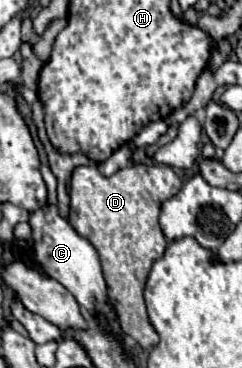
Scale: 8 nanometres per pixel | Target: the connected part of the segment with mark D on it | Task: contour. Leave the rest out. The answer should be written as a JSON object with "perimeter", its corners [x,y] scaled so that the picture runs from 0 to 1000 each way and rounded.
{"perimeter":[[[541,443],[537,454],[430,481],[397,454],[314,454],[289,492],[289,611],[355,644],[413,693],[446,807],[496,861],[504,899],[554,916],[595,948],[653,932],[653,905],[612,872],[595,829],[595,769],[636,704],[686,682],[686,644],[653,611],[661,557],[736,524],[744,481],[694,448]]]}

